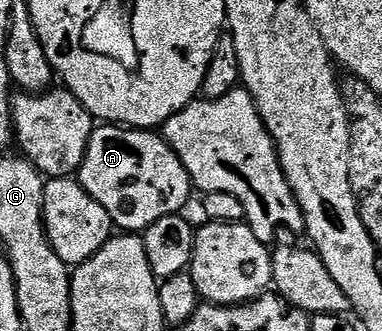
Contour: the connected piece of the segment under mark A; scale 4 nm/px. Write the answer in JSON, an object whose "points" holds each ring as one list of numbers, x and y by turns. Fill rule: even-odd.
{"points":[[100,123,93,128,78,180,98,204,106,207,113,226,129,234,143,234,145,229,158,223,158,219,177,216,183,210,180,208,191,199,192,193,194,194,192,180,186,167,182,167,182,159,174,155,174,151,159,132,121,127,115,123]]}

